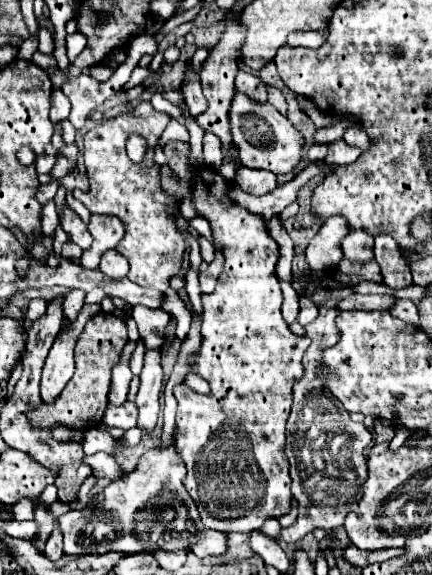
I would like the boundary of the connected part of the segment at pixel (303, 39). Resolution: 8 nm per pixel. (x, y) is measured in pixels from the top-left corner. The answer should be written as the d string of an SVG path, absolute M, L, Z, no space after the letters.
M310 30L310 32L292 32L292 36L288 38L290 48L302 46L302 48L320 48L328 38L328 30Z

